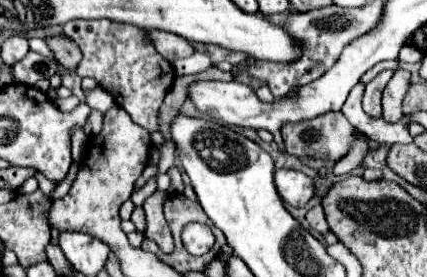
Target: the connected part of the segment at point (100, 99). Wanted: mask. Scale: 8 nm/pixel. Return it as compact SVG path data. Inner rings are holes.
M95 88L93 92L87 92L85 98L87 98L87 104L99 112L107 112L107 108L115 104L113 96L103 88Z

